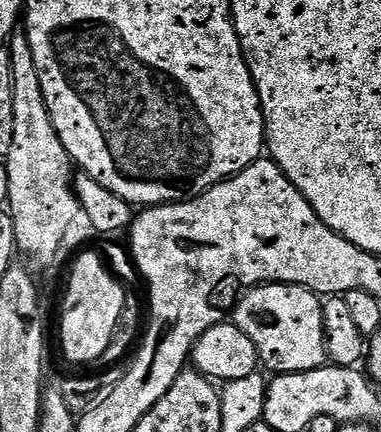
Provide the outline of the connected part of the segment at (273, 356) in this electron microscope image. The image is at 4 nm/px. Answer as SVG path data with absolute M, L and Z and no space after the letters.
M265 283L262 287L252 287L236 302L233 322L253 341L259 354L260 364L268 367L275 375L292 375L305 373L328 362L327 346L325 345L325 321L323 320L324 300L314 291L301 285L288 283Z

